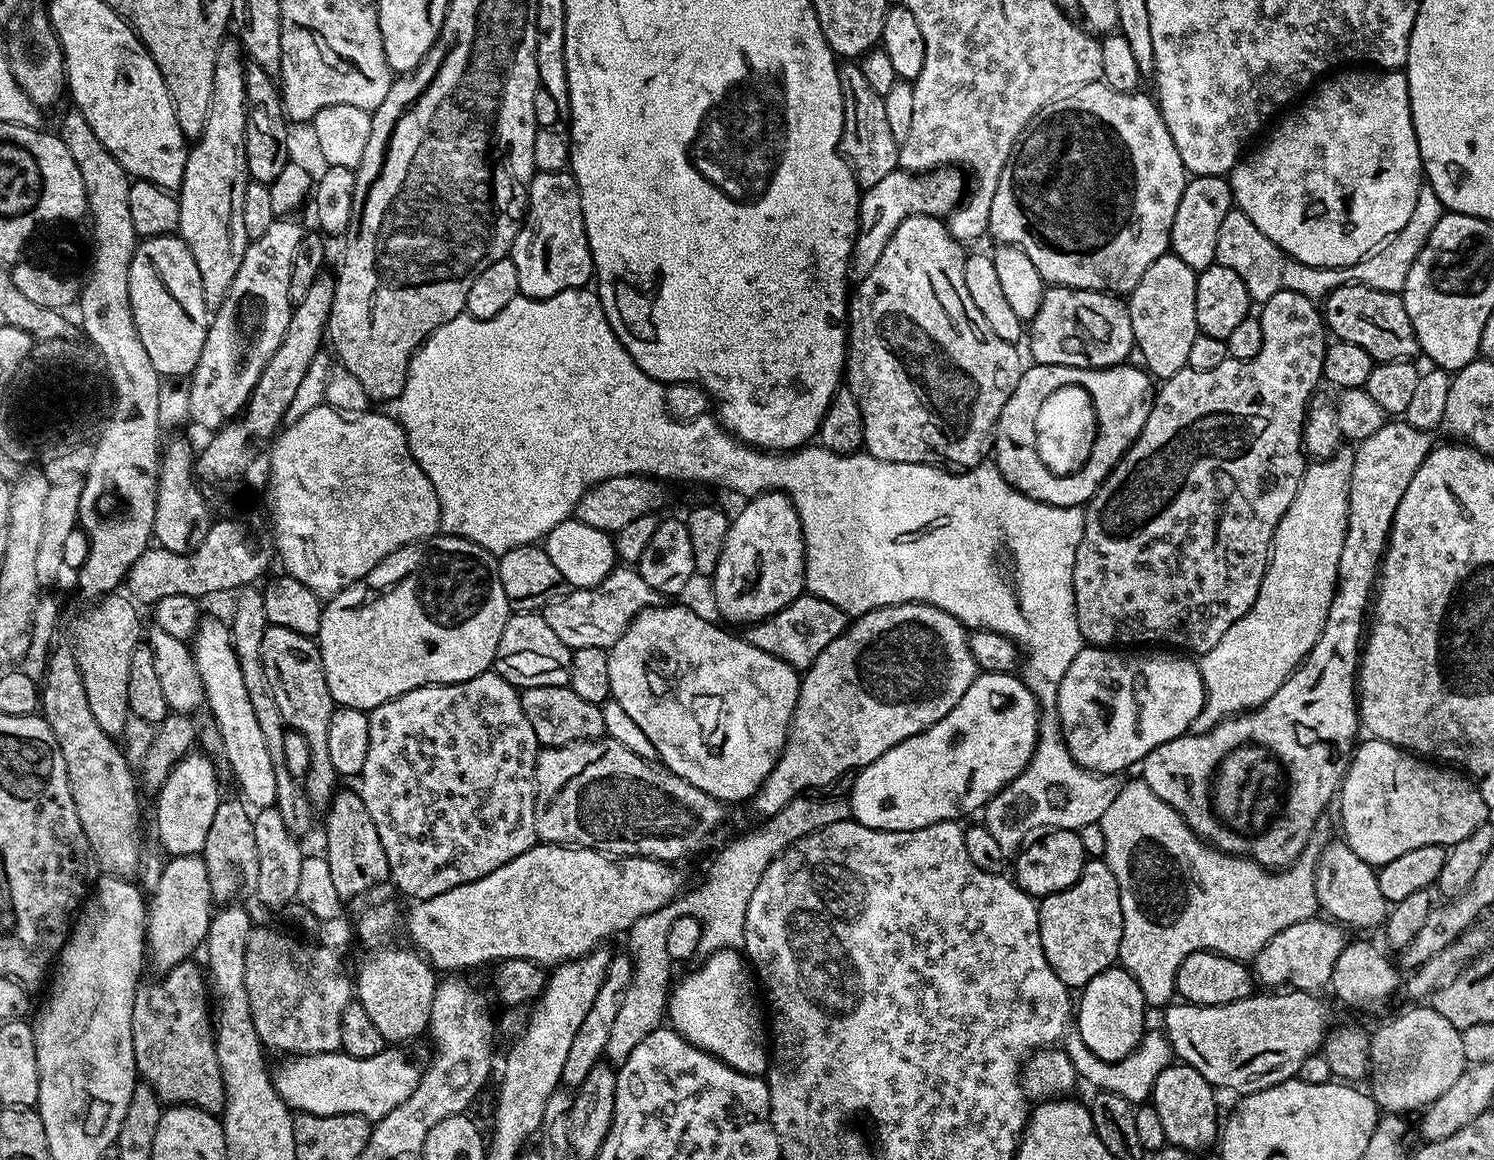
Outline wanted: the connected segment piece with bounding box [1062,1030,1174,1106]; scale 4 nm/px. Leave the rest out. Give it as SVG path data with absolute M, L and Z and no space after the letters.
M1076 1030L1067 1033L1062 1047L1068 1053L1070 1062L1074 1062L1077 1077L1081 1081L1089 1080L1094 1086L1093 1089L1101 1092L1122 1094L1122 1098L1126 1098L1134 1106L1145 1103L1151 1097L1154 1082L1158 1082L1158 1074L1162 1074L1162 1070L1166 1070L1174 1060L1172 1046L1167 1036L1160 1030L1156 1030L1156 1032L1145 1031L1140 1045L1129 1056L1113 1064L1095 1056L1086 1046L1086 1042L1082 1042L1080 1033Z

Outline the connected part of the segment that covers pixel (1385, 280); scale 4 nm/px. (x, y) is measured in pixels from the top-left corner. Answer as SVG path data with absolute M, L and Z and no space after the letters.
M1427 182L1421 183L1418 190L1418 203L1414 205L1414 210L1411 212L1406 226L1402 226L1402 230L1398 230L1398 234L1392 237L1387 244L1365 256L1357 264L1348 265L1347 268L1315 268L1309 264L1289 259L1282 270L1284 287L1290 289L1291 292L1302 294L1314 302L1323 301L1325 296L1329 296L1335 288L1340 288L1343 284L1365 284L1374 290L1403 293L1406 278L1410 274L1410 266L1414 266L1414 258L1418 258L1418 254L1422 250L1422 246L1426 246L1430 234L1434 234L1434 226L1438 226L1445 211L1445 206L1438 198L1438 194L1434 194L1434 190Z

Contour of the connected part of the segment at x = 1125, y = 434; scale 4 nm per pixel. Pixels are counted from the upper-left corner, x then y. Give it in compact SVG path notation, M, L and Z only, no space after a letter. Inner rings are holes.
M1132 362L1115 364L1113 368L1075 368L1033 363L1025 367L1018 378L1018 386L1014 386L1014 394L1010 394L1006 406L1002 406L996 427L995 466L1002 478L1006 478L1008 485L1026 494L1026 498L1059 508L1080 508L1087 505L1104 479L1139 439L1152 413L1153 403L1153 377L1143 367L1135 368ZM1067 384L1090 386L1093 406L1096 408L1097 432L1088 461L1069 476L1059 476L1048 470L1039 457L1038 442L1035 441L1035 419L1042 402L1054 390Z

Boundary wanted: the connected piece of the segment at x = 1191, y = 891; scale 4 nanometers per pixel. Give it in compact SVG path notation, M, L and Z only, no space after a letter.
M1136 782L1136 784L1125 783L1121 787L1120 793L1114 799L1114 802L1107 807L1106 812L1102 814L1099 821L1102 835L1106 838L1106 850L1103 859L1108 861L1114 878L1118 878L1118 890L1122 902L1122 942L1120 943L1118 960L1122 967L1134 978L1134 982L1138 982L1138 986L1142 990L1142 998L1149 1009L1163 1009L1176 996L1176 975L1182 966L1182 962L1186 962L1186 958L1190 958L1190 954L1195 952L1218 952L1221 956L1229 956L1232 960L1248 962L1255 958L1272 941L1274 934L1286 930L1286 926L1294 926L1294 922L1306 922L1317 915L1320 903L1316 897L1316 867L1318 866L1320 851L1330 843L1330 837L1333 835L1333 833L1331 834L1332 824L1328 819L1327 815L1318 818L1318 822L1312 831L1312 837L1308 840L1308 845L1302 850L1302 854L1294 864L1280 871L1269 870L1256 863L1255 860L1242 856L1229 856L1227 852L1222 852L1220 849L1214 848L1211 844L1201 840L1184 821L1182 813L1174 810L1166 802L1162 802L1162 798L1158 798L1158 794L1154 794L1154 790L1150 790L1150 786L1146 786L1142 782Z

